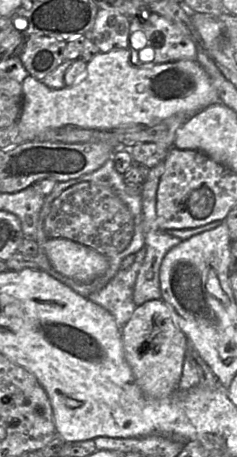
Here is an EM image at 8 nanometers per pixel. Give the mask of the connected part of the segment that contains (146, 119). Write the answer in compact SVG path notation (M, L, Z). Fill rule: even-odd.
M135 49L98 52L87 63L84 73L75 84L59 90L51 89L40 80L28 75L21 83L23 104L17 120L19 129L24 134L39 136L47 130L66 125L75 125L85 129L115 129L136 125L152 125L175 114L193 115L220 102L217 89L209 75L196 60L180 60L156 65L143 65L143 63Z

